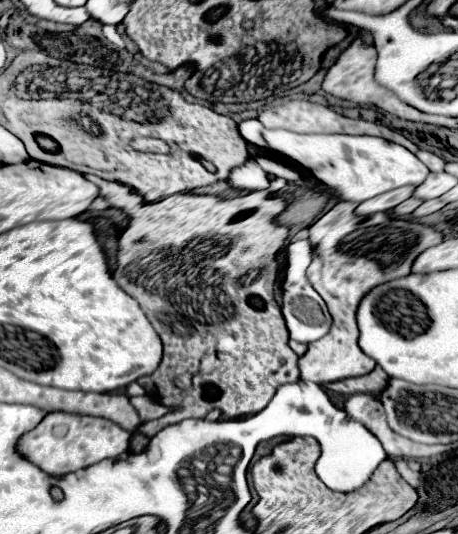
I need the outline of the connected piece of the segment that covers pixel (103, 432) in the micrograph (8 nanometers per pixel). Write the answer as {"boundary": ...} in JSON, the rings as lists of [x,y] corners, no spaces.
{"boundary":[[[51,412],[47,414],[31,432],[23,434],[17,442],[17,452],[39,466],[49,476],[65,476],[67,472],[75,472],[87,468],[99,460],[115,458],[127,452],[131,440],[131,432],[121,428],[119,424],[107,418],[95,416],[79,416],[79,414],[63,414]]]}

